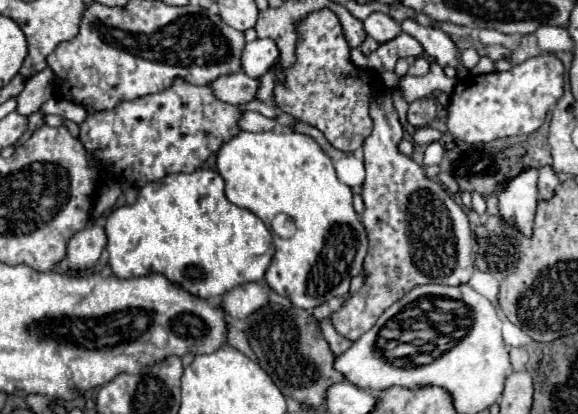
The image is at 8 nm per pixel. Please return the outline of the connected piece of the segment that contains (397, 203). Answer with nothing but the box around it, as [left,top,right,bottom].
[332,92,472,340]

